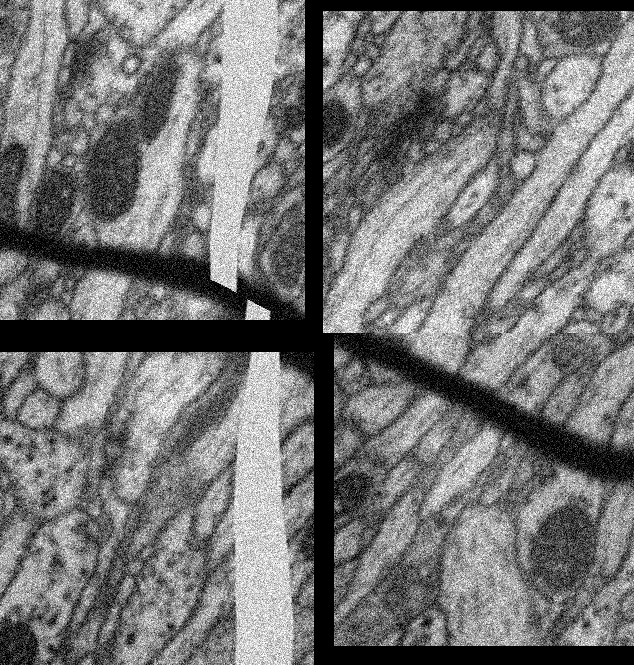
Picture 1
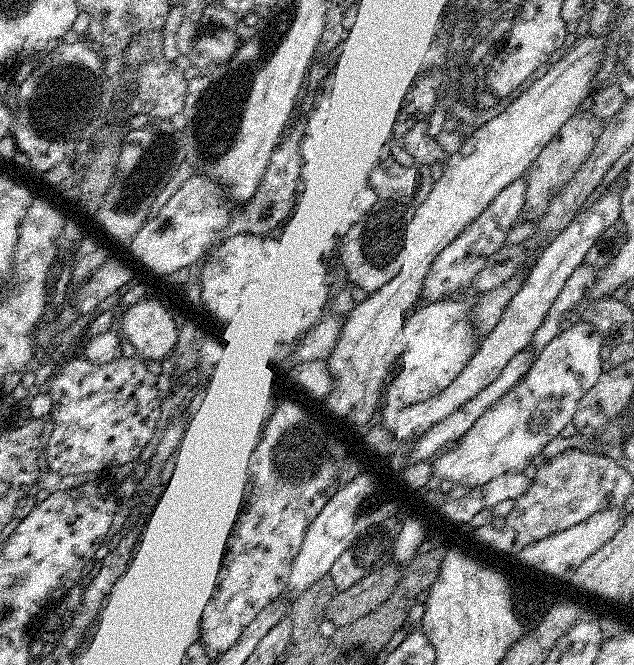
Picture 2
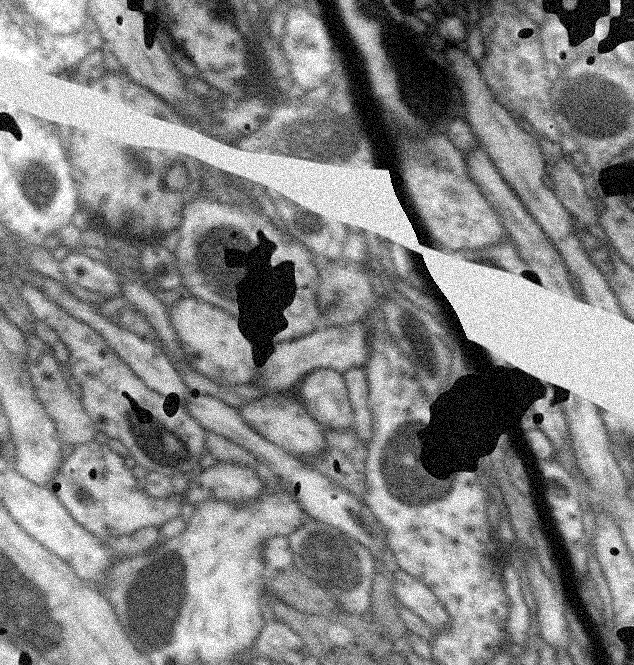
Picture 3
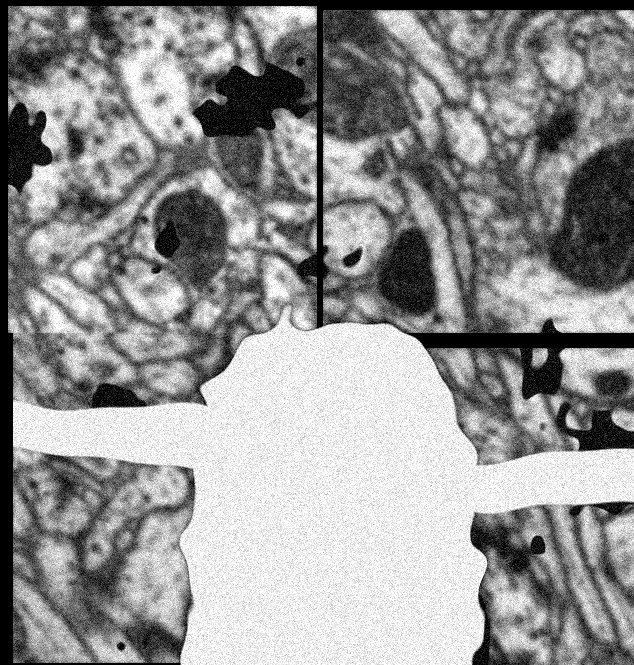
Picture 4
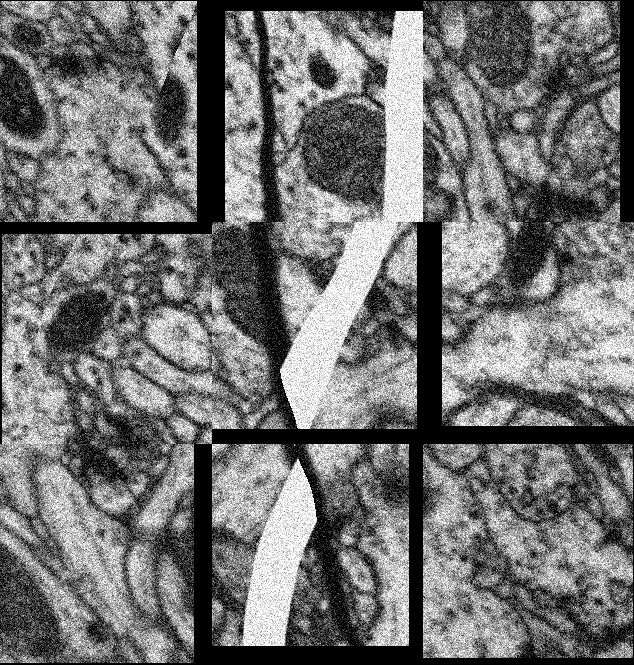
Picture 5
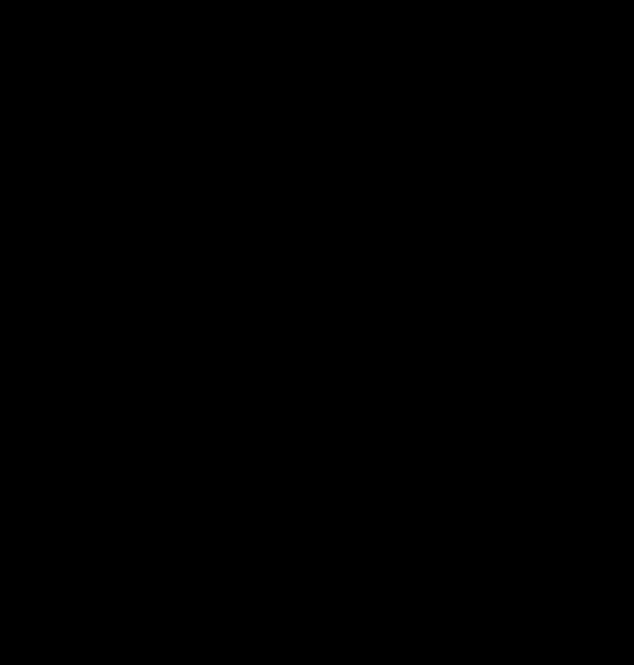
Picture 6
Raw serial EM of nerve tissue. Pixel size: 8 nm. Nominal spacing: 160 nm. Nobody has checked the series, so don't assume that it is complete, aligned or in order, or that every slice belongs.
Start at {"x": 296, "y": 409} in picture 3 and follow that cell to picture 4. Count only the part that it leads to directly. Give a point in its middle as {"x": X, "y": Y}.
{"x": 176, "y": 377}

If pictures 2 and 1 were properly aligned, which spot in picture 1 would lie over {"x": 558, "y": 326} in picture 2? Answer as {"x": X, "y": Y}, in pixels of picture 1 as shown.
{"x": 515, "y": 335}

